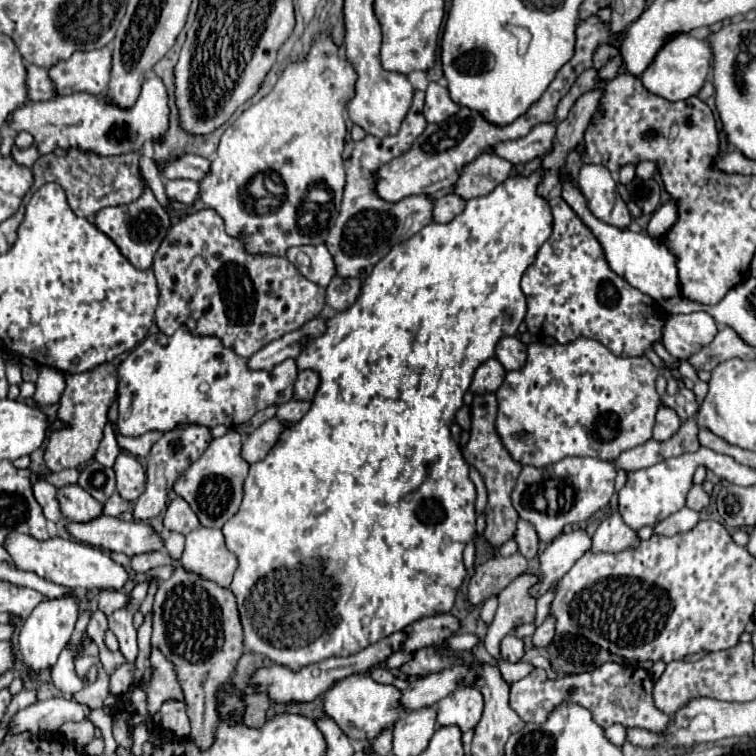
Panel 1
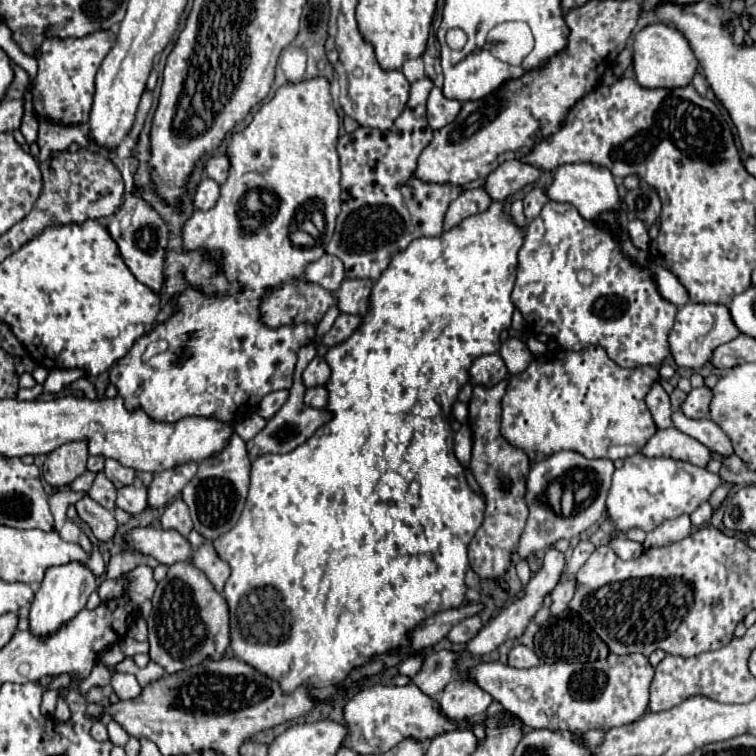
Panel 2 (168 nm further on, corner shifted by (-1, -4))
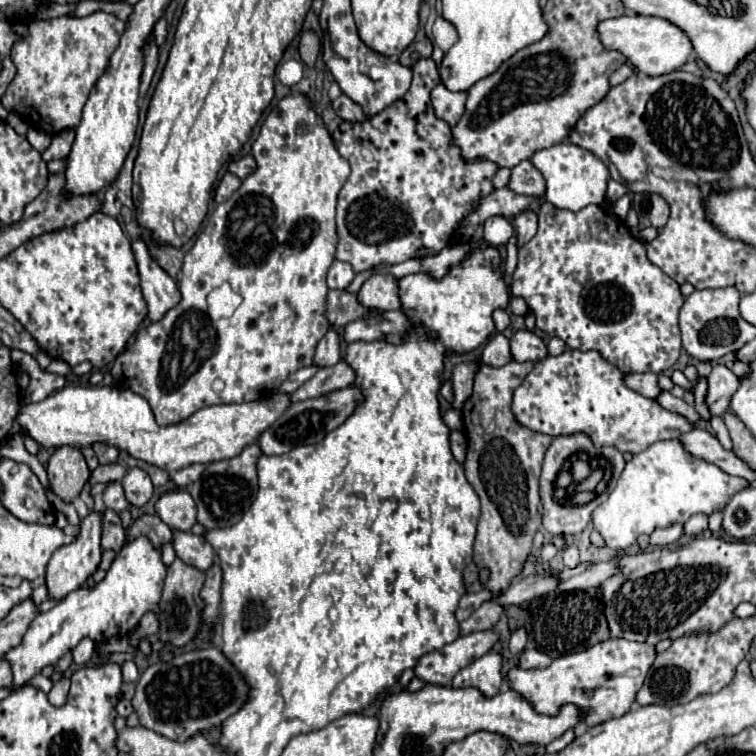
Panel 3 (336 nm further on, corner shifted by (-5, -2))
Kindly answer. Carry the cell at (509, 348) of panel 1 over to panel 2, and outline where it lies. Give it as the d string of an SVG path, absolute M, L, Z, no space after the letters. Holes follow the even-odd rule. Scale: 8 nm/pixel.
M512 337L512 339L508 339L506 343L502 343L500 355L502 355L502 359L504 359L504 363L506 363L510 375L522 373L522 371L528 367L528 363L532 361L530 349L528 349L526 343L524 343L522 339L518 339L518 337Z

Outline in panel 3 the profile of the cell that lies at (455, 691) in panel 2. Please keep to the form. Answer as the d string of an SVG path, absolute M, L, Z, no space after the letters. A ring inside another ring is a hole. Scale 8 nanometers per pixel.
M494 651L482 655L452 679L454 689L476 687L484 697L494 697L502 689L502 657Z

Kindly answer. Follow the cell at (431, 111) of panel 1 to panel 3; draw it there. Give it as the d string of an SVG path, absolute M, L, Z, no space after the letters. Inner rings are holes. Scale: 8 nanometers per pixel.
M442 83L432 89L432 105L434 113L438 119L446 121L448 125L456 125L460 115L464 113L464 103L466 103L466 93L454 93L448 91Z

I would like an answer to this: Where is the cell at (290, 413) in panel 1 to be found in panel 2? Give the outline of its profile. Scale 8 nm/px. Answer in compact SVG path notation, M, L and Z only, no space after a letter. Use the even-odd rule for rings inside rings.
M316 385L306 389L306 401L308 407L316 407L316 409L324 409L324 405L328 403L328 389L326 385Z

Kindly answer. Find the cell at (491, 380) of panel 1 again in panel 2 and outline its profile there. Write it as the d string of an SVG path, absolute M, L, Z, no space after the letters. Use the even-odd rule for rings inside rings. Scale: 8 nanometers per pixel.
M498 353L478 357L468 369L468 373L470 373L472 385L488 385L488 387L508 377L508 369Z

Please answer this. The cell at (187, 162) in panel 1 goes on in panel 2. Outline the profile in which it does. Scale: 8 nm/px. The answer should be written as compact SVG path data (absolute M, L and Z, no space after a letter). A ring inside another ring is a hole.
M214 155L208 159L204 171L208 177L212 177L218 183L224 183L228 177L228 169L230 169L230 161L226 155Z

